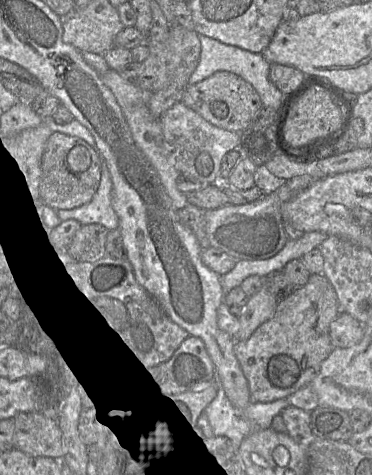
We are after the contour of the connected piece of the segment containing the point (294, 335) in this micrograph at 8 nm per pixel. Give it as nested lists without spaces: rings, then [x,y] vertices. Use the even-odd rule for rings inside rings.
[[[311,274],[307,283],[297,287],[288,297],[278,301],[277,307],[266,322],[244,341],[235,341],[234,354],[247,379],[250,402],[267,403],[286,399],[299,389],[309,385],[317,376],[322,362],[334,349],[330,339],[330,324],[340,313],[337,294],[324,274]]]

